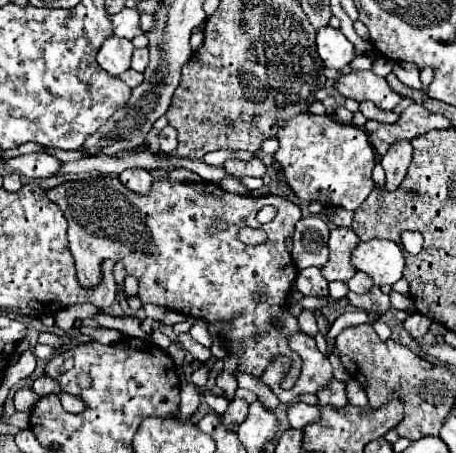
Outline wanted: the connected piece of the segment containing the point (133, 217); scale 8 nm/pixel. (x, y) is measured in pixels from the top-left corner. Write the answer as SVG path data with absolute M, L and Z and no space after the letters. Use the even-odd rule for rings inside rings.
M88 178L88 180L72 180L64 182L56 188L46 190L48 198L62 210L68 220L68 240L72 254L76 258L76 270L80 284L84 288L96 286L100 282L100 262L110 258L114 262L122 262L126 272L138 278L140 290L138 298L142 304L158 304L182 314L190 314L194 318L204 320L232 320L234 330L220 334L220 338L228 344L228 354L240 352L238 368L250 372L260 378L260 374L272 364L276 356L290 356L290 370L282 378L280 386L290 390L300 376L300 356L288 350L288 332L298 332L296 318L288 312L288 292L292 288L294 278L298 276L296 266L292 264L290 252L284 246L284 240L294 234L294 224L302 218L300 206L282 200L274 194L268 196L238 196L230 194L224 188L212 182L164 182L154 180L150 194L132 194L118 178ZM272 204L278 214L270 224L260 224L256 214L262 206ZM242 228L262 228L268 234L268 240L260 246L248 246L238 240L238 232ZM260 334L258 340L252 336Z

